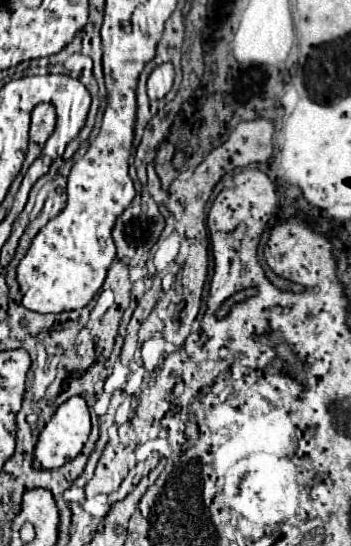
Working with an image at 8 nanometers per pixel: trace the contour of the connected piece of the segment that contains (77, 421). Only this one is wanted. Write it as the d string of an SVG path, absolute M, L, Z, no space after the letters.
M74 396L66 400L62 406L58 406L50 422L40 432L38 442L34 446L34 468L50 470L50 468L64 466L66 462L70 462L80 454L84 442L88 440L88 434L90 434L90 414L88 414L86 400L80 396Z

